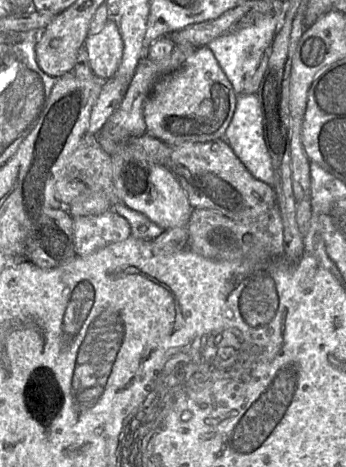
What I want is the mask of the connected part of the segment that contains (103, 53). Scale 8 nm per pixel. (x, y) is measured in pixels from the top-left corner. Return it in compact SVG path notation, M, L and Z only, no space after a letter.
M109 19L100 32L89 35L85 48L95 76L104 81L116 76L122 60L124 44L114 19Z

